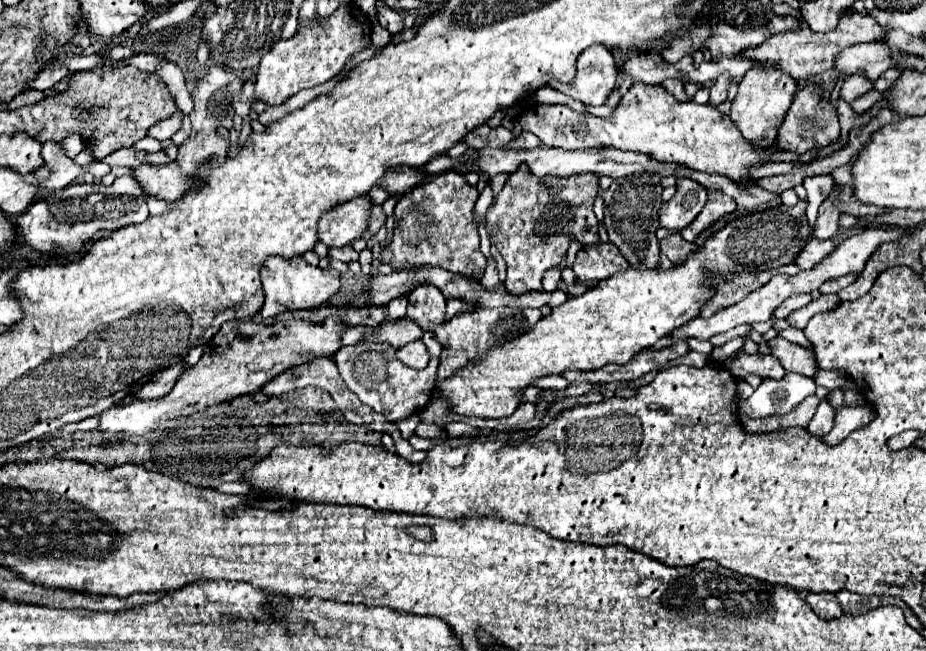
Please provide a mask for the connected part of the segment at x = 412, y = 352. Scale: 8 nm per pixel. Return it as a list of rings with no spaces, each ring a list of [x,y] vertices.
[[[414,340],[406,346],[402,346],[398,350],[398,358],[402,362],[406,362],[408,366],[412,366],[412,368],[426,368],[426,364],[430,360],[428,354],[426,354],[426,346],[420,340]]]

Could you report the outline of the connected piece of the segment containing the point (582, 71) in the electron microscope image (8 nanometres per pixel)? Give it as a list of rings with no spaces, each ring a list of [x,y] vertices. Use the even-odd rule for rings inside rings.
[[[590,46],[578,56],[578,72],[572,84],[552,80],[548,86],[588,104],[606,104],[618,82],[618,66],[612,52],[604,46]]]

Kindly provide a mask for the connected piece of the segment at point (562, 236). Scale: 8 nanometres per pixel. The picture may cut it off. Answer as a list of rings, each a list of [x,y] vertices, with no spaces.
[[[520,164],[516,172],[510,174],[504,190],[496,196],[494,206],[488,210],[486,224],[490,224],[492,234],[490,240],[496,250],[502,254],[506,262],[506,280],[504,286],[510,294],[524,294],[530,290],[542,290],[542,276],[548,268],[558,266],[562,258],[566,258],[570,240],[576,238],[582,246],[596,246],[598,244],[598,220],[594,216],[592,204],[600,192],[596,174],[586,176],[570,176],[570,178],[536,178],[526,164]]]

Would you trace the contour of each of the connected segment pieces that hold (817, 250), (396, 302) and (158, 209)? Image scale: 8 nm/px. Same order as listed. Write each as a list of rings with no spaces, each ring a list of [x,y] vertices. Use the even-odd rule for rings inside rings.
[[[810,240],[810,244],[806,244],[806,248],[800,252],[796,264],[800,266],[800,270],[810,270],[814,268],[822,258],[826,258],[832,250],[836,248],[836,244],[832,240]]]
[[[394,298],[394,300],[386,306],[386,308],[388,308],[388,316],[390,316],[392,320],[404,318],[404,316],[406,316],[406,306],[408,306],[406,298]]]
[[[148,196],[148,208],[150,208],[150,214],[152,216],[162,216],[166,214],[166,208],[170,206],[172,202],[168,200],[162,200],[162,198],[156,198],[156,196]]]

